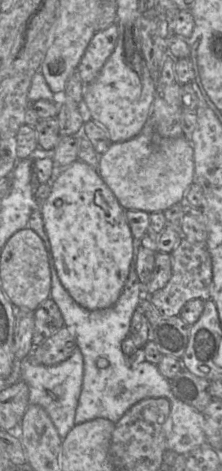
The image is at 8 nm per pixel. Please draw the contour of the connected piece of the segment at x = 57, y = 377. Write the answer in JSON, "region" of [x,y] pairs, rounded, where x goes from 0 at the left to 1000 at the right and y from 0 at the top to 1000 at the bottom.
{"region":[[[342,739],[288,769],[243,777],[153,771],[135,756],[90,766],[95,807],[131,824],[131,856],[185,862],[234,892],[266,926],[288,934],[338,902],[338,881],[369,830],[378,766]]]}

